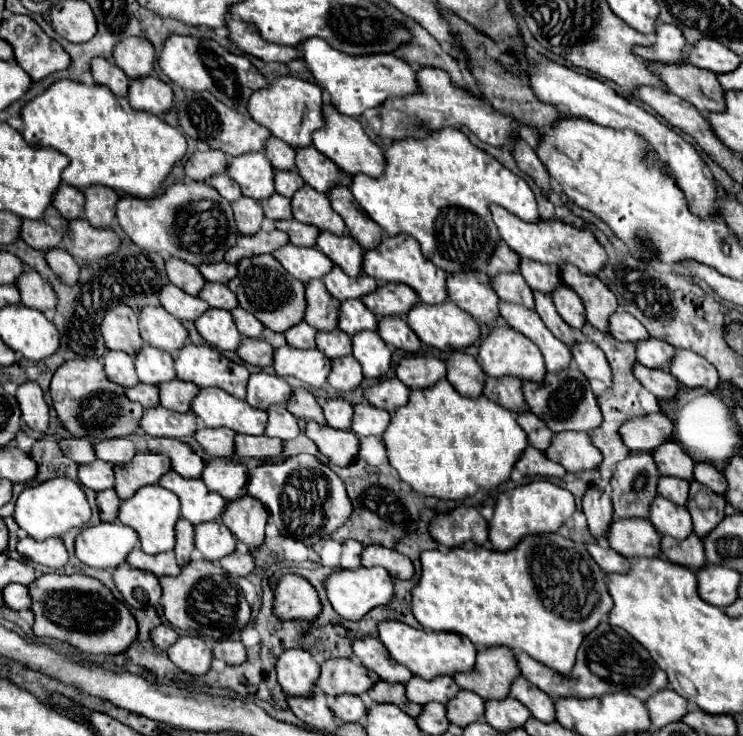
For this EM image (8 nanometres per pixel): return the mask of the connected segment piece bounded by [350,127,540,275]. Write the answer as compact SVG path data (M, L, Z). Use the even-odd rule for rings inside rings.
M442 129L426 139L402 139L394 141L386 151L386 171L382 177L372 179L368 175L354 175L350 191L358 205L384 229L386 235L408 235L414 237L424 257L428 257L436 267L454 275L458 271L486 271L488 261L500 241L498 227L492 221L490 205L496 203L510 213L518 215L522 221L540 221L536 197L528 183L508 171L486 151L474 147L468 137L458 129Z

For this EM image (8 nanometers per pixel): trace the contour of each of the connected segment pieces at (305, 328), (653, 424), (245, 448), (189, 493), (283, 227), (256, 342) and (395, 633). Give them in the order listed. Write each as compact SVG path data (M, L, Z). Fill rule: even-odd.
M298 323L294 327L290 327L284 337L288 341L290 347L296 347L296 349L312 349L316 347L316 329L312 329L308 323Z
M660 413L660 415L646 415L640 419L632 419L620 427L620 435L626 443L626 447L634 453L644 451L652 453L656 447L672 441L674 425L672 421Z
M236 435L236 457L256 457L256 459L272 459L282 455L284 441L268 437L268 435Z
M170 471L160 479L158 485L178 495L182 505L182 517L194 525L218 521L226 509L226 499L208 491L202 479L184 479Z
M288 219L288 221L276 221L274 223L276 229L288 233L290 243L296 247L314 247L316 245L316 235L320 235L320 231L314 225L306 225L300 223L296 219Z
M242 339L238 347L238 355L244 363L250 363L254 367L268 367L272 365L274 347L264 339Z
M384 621L380 623L380 641L392 655L392 659L404 667L408 667L414 675L432 681L440 675L456 675L456 673L470 673L476 665L476 647L470 639L464 639L456 633L428 633L424 629L408 627L400 621Z

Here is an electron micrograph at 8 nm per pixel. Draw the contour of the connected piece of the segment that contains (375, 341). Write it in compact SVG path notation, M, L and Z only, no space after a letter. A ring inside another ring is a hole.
M362 331L352 337L352 355L362 365L364 377L382 379L390 371L392 365L392 351L386 347L386 343L380 339L378 333Z

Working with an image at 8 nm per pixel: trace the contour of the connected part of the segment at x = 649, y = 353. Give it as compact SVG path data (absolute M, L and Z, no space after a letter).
M646 339L646 341L640 341L636 345L638 349L638 361L644 365L644 367L650 367L650 369L664 369L668 367L668 363L672 361L672 353L676 353L676 349L660 339Z

